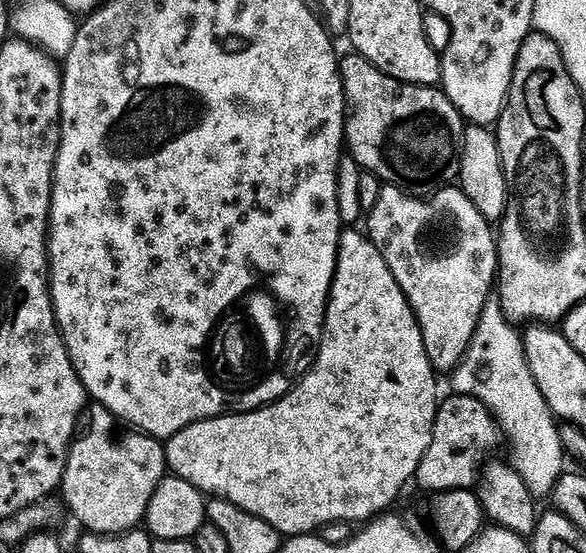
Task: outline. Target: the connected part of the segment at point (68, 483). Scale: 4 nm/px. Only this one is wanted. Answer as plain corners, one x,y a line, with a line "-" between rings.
107,407
92,408
91,428
72,442
67,455
61,496
88,532
122,535
146,520
149,501
169,471
167,448
150,435
128,429

